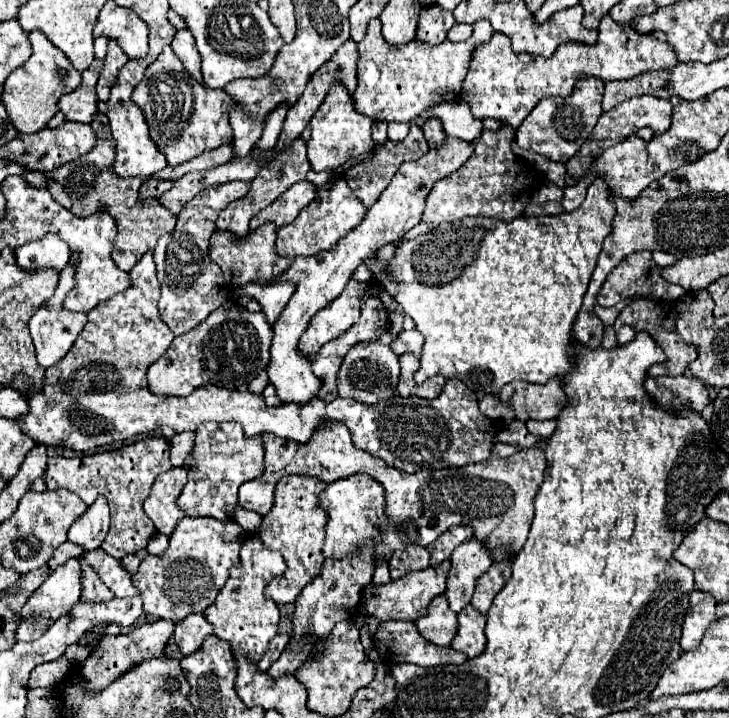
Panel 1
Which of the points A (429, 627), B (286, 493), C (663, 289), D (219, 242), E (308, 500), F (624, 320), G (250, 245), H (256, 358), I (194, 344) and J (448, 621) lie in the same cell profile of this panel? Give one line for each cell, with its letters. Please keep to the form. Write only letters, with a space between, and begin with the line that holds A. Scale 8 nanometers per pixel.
A J
B E
C
D G
F
H I

